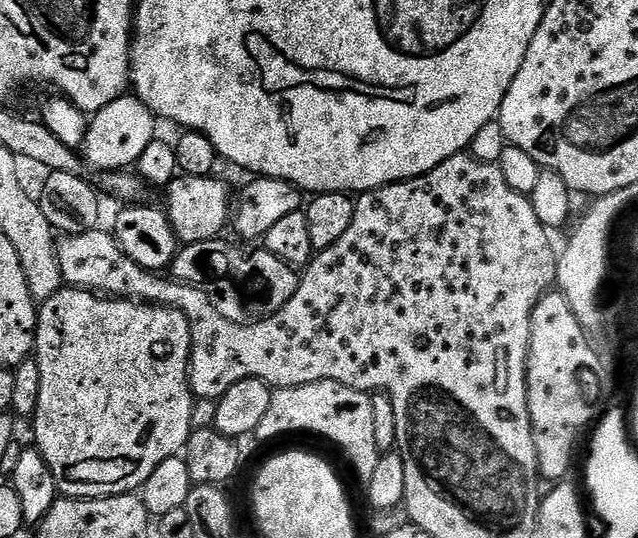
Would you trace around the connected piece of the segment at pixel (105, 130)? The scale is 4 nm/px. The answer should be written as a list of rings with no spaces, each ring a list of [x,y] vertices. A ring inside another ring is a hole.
[[[123,96],[112,100],[108,108],[97,111],[90,118],[90,127],[86,134],[84,157],[98,172],[126,172],[137,167],[144,148],[156,141],[153,132],[156,115],[136,96]]]

